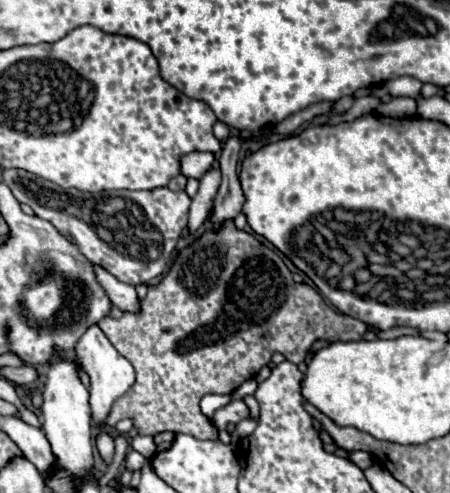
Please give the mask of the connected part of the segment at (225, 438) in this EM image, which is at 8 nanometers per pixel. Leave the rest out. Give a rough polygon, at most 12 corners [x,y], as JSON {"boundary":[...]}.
{"boundary":[[242,400],[214,412],[212,422],[224,444],[230,442],[228,422],[250,418],[248,406]]}

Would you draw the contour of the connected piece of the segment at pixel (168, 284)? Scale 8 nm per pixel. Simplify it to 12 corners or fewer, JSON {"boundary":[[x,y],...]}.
{"boundary":[[234,220],[140,312],[100,320],[136,370],[104,426],[218,440],[202,396],[274,352],[362,340]]}

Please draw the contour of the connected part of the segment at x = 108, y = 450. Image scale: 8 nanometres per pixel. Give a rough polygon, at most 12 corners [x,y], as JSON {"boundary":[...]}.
{"boundary":[[106,432],[98,436],[98,450],[106,462],[114,458],[114,440]]}

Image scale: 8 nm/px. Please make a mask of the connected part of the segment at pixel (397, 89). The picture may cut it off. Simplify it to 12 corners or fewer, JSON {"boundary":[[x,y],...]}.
{"boundary":[[410,76],[388,80],[372,90],[382,95],[418,98],[422,82]]}

